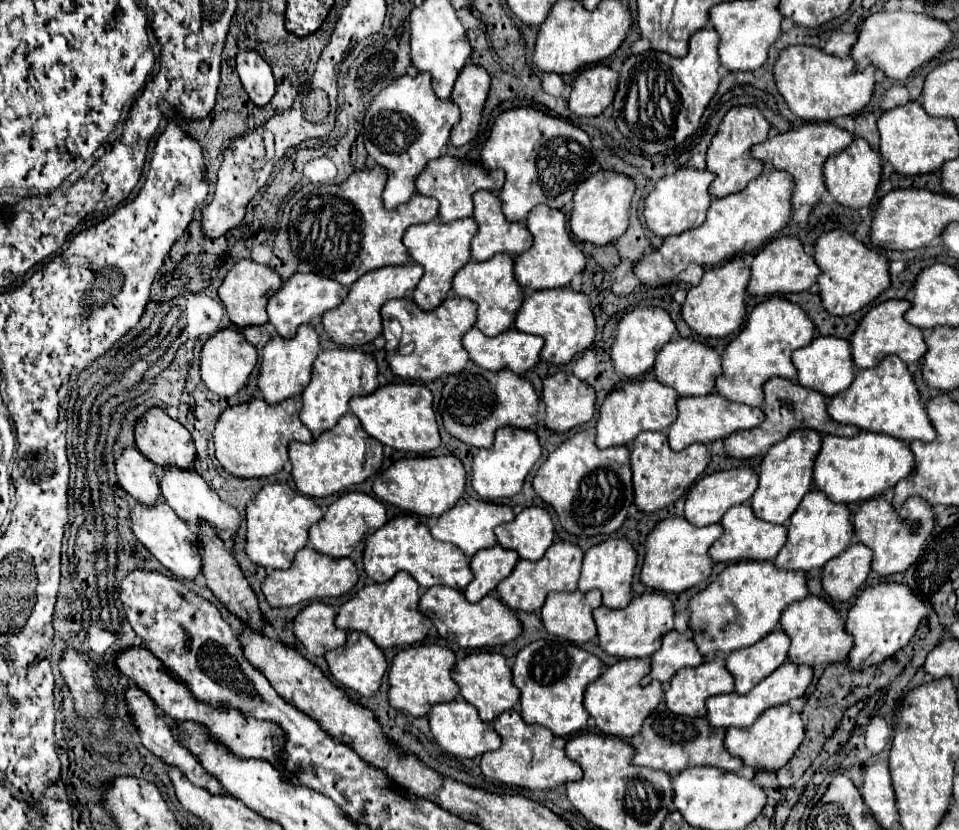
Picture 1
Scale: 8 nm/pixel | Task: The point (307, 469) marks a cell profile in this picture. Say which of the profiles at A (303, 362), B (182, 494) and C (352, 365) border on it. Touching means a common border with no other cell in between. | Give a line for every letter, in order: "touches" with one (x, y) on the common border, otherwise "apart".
A: apart
B: apart
C: touches (335, 426)

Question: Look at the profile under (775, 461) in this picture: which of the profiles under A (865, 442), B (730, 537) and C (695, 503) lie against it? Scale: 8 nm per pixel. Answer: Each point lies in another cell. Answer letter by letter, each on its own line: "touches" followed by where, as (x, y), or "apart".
A: touches (815, 460)
B: touches (764, 519)
C: touches (757, 486)

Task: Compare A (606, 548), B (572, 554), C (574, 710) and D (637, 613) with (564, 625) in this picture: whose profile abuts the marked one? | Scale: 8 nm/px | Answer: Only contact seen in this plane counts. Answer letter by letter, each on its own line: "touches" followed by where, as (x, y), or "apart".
A: touches (593, 589)
B: touches (555, 591)
C: touches (565, 639)
D: touches (594, 620)

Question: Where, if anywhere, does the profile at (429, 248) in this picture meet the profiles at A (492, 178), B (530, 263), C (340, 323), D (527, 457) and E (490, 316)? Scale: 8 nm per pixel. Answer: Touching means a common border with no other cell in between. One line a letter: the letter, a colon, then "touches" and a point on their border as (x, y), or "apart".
A: touches (453, 221)
B: apart
C: touches (421, 276)
D: apart
E: touches (456, 273)

